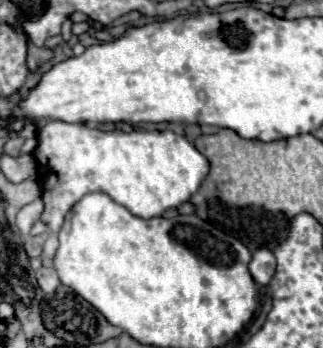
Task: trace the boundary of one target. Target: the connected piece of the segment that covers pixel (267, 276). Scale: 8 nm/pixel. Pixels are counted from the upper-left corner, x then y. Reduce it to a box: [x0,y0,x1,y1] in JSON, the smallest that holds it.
[250,248,276,286]

